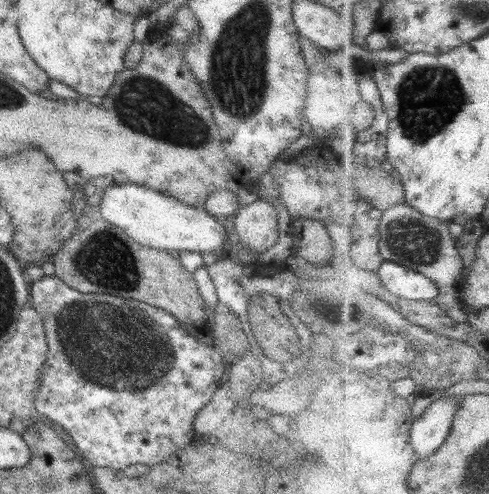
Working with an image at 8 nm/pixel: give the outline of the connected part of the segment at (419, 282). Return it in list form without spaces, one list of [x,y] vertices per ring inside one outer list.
[[[386,261],[377,272],[385,286],[400,298],[423,302],[434,302],[439,296],[439,287],[419,272]]]

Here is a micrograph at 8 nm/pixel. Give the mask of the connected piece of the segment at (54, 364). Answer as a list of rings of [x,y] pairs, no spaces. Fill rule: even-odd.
[[[44,275],[40,280],[33,281],[29,292],[31,292],[31,306],[43,319],[43,328],[48,346],[45,364],[42,366],[42,374],[38,381],[37,390],[33,394],[36,416],[44,416],[46,419],[51,420],[52,423],[61,426],[70,435],[73,444],[75,444],[86,461],[94,466],[116,471],[123,471],[130,464],[152,467],[162,463],[167,457],[177,453],[179,449],[185,449],[189,443],[197,438],[193,428],[195,415],[209,402],[209,399],[219,386],[218,382],[223,376],[223,372],[225,372],[225,358],[220,350],[209,348],[199,343],[197,339],[185,332],[183,325],[169,312],[164,312],[159,308],[137,300],[117,298],[117,296],[111,296],[111,294],[105,294],[105,298],[92,293],[81,294],[54,275]]]

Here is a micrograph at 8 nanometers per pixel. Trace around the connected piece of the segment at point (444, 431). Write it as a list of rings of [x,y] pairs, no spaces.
[[[446,396],[429,404],[414,420],[411,444],[420,460],[433,456],[451,434],[453,421],[461,403],[461,396]]]

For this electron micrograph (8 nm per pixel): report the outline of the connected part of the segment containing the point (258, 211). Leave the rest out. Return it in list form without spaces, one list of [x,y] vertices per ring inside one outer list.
[[[257,198],[250,204],[241,205],[236,212],[232,226],[239,237],[239,247],[241,249],[249,251],[254,256],[255,254],[263,253],[275,244],[278,237],[278,220],[276,208],[273,204]]]

